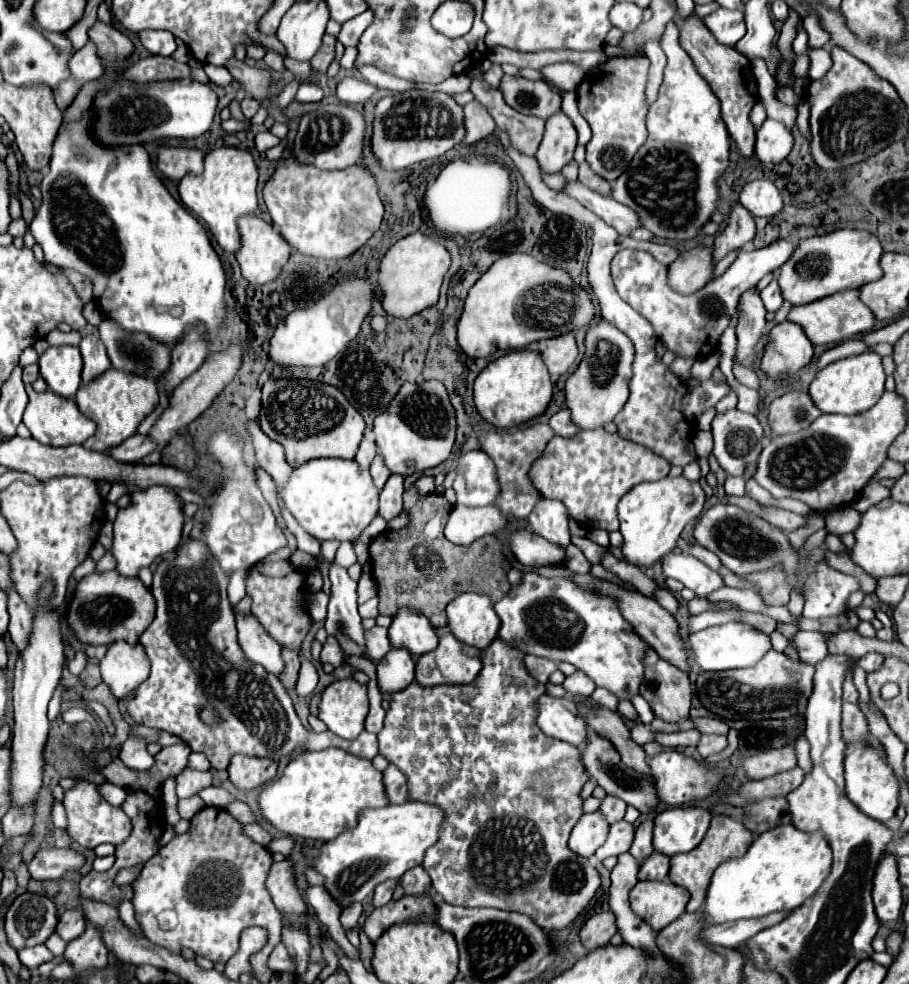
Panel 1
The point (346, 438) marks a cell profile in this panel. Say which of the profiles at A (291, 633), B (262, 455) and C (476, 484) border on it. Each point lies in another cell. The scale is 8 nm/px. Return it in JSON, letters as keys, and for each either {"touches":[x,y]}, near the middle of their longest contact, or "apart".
{"A":"apart","B":{"touches":[275,441]},"C":"apart"}

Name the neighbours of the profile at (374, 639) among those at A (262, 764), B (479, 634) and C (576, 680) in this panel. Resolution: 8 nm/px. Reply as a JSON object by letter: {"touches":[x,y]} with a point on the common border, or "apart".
{"A":"apart","B":"apart","C":"apart"}

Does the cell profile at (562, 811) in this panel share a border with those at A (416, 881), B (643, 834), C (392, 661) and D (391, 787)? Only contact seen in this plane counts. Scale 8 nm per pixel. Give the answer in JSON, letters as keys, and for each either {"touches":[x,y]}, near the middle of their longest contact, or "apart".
{"A":{"touches":[427,874]},"B":"apart","C":{"touches":[403,688]},"D":{"touches":[404,777]}}

